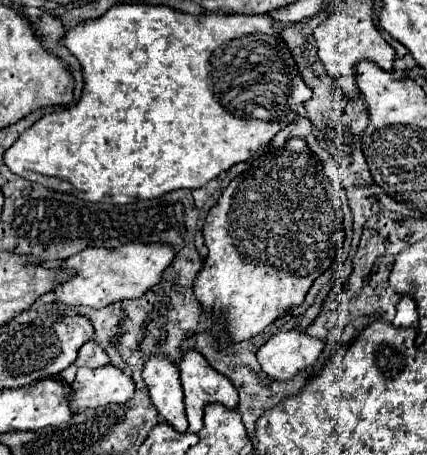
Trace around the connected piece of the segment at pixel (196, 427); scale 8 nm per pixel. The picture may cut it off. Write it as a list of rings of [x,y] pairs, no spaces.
[[[188,350],[180,362],[180,380],[186,400],[186,418],[190,432],[198,434],[202,428],[204,410],[208,404],[224,404],[236,410],[238,392],[232,382],[206,364],[206,358],[196,350]]]

